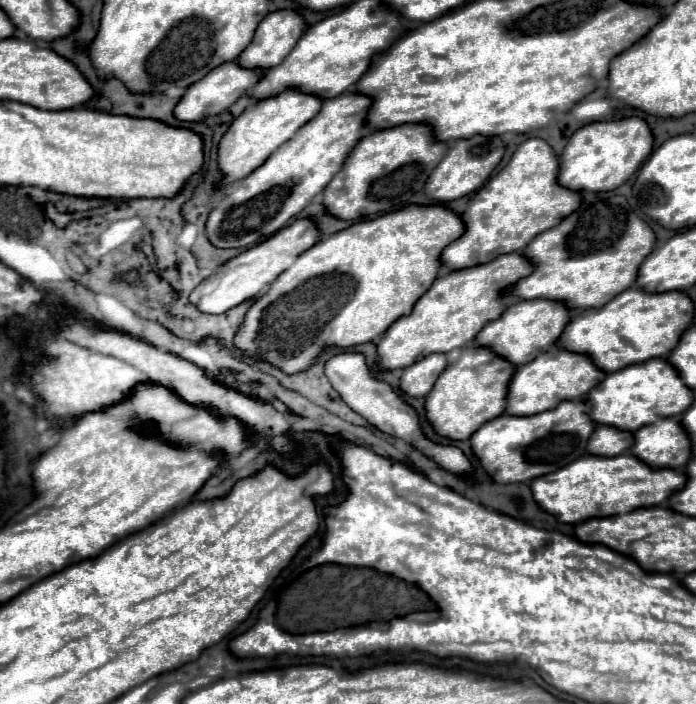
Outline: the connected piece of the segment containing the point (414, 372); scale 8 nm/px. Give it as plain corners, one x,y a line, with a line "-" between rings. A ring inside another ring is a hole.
430,354
418,360
416,364
404,368
400,376
402,392
414,398
426,396
432,390
434,382
438,380
438,374
442,374
442,370
446,368
446,364
448,364
446,354

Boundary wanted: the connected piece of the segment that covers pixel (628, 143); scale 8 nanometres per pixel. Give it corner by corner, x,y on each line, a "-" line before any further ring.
640,116
620,120
604,120
582,126
572,134
568,146
560,156
558,182
578,192
606,192
616,190
646,162
654,146
654,134
648,122

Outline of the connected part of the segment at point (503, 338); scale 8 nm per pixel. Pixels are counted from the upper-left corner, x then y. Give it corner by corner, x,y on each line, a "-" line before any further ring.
542,298
518,300
512,306
508,306
498,320
488,322
476,336
476,342
480,346
490,346
490,350
502,354
502,358
514,362
516,366
522,366
534,360
544,350
556,346
562,336
562,330
566,328
566,322
570,322
570,308
566,306
566,302

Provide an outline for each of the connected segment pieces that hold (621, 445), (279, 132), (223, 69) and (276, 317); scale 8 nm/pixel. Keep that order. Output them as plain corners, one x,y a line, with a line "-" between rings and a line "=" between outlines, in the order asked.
598,426
588,440
588,452
596,456
618,456
630,450
634,444
634,434
622,434
614,426
=
286,90
286,94
278,94
278,98
266,98
266,102
254,102
252,106
248,106
232,122
220,142
218,164
226,176
224,182
232,184
236,180
242,180
258,166
262,166
262,162
266,162
272,152
276,152
286,140
290,140
300,126
312,120
320,108
322,102
318,102
318,98
310,98
310,94
298,94
298,90
=
224,62
222,66
210,70
210,74
206,74
206,78
198,80
194,86
188,88
188,92
182,96
182,100
176,106
176,118
186,120
186,122
198,122
204,120
206,114
214,116
224,112
226,108
230,108
240,96
244,96
246,92
250,92
254,88
254,82
258,82
258,74
262,74
262,70
242,70
242,66
238,66
238,62
=
410,204
402,210
356,222
332,234
300,254
298,260
254,302
236,334
236,346
244,354
268,360
272,366
294,374
306,370
324,346
350,348
378,340
394,318
410,314
414,302
426,294
430,282
434,282
442,270
442,266
438,266
438,254
442,254
458,234
462,234
462,218
446,206
436,204

